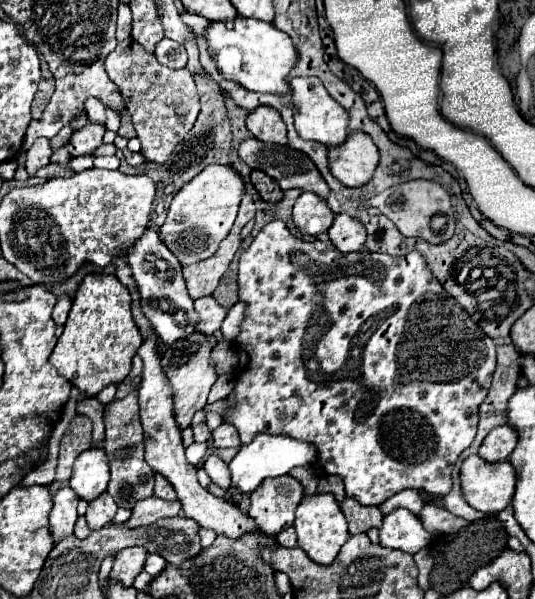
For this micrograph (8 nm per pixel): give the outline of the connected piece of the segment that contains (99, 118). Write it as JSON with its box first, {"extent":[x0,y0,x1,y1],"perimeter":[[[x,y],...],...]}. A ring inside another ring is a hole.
{"extent":[84,98,104,124],"perimeter":[[[86,98],[84,108],[86,108],[88,118],[90,118],[92,122],[104,124],[104,106],[102,106],[102,102],[100,102],[98,98]]]}

